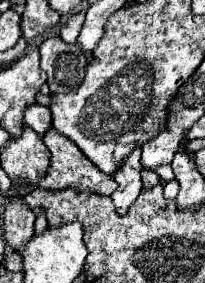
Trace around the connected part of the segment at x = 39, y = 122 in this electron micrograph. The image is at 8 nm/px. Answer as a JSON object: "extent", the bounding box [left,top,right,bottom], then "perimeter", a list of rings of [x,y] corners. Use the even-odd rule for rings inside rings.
{"extent":[23,103,51,135],"perimeter":[[[39,103],[27,105],[23,111],[23,121],[39,135],[43,135],[47,129],[51,129],[51,111],[49,107],[43,107]]]}

